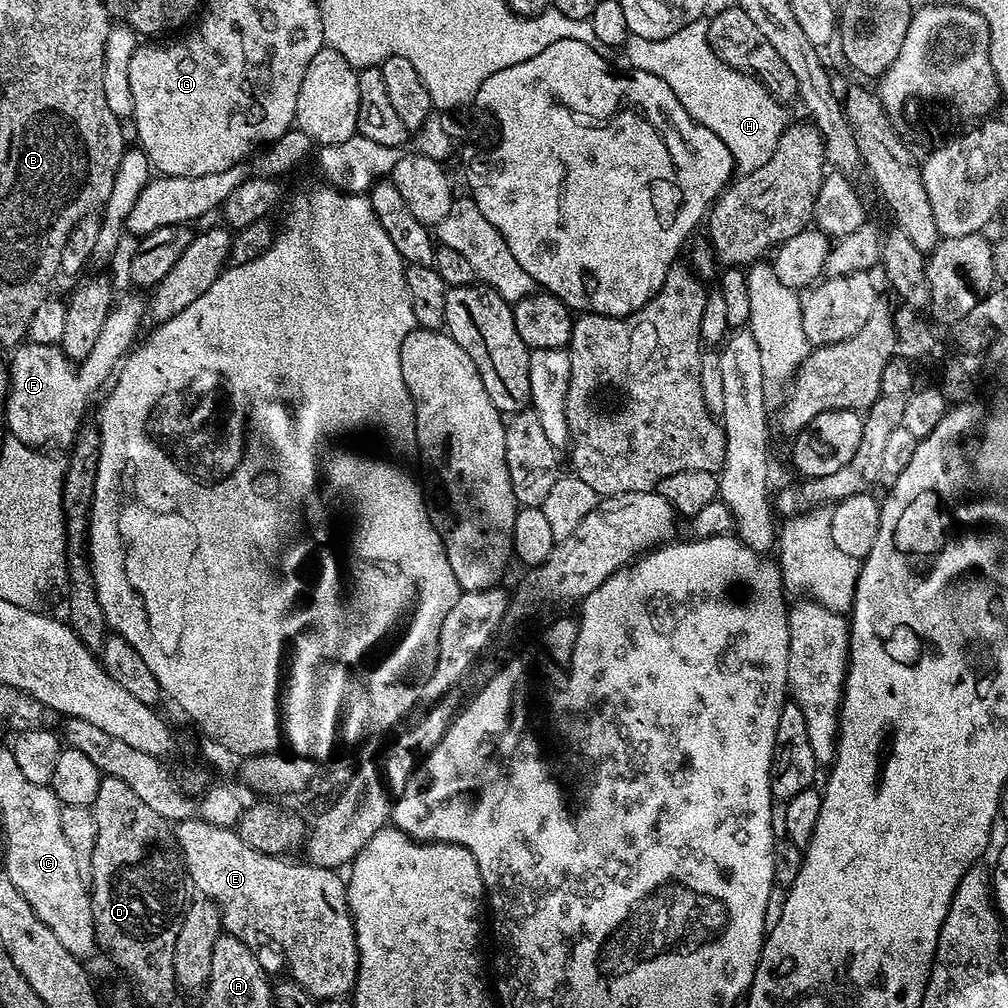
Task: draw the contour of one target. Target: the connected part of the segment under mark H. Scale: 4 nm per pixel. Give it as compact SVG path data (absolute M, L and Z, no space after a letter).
M701 18L690 22L690 26L682 26L678 34L670 34L670 38L638 38L629 35L622 49L623 55L628 55L629 65L642 70L646 74L654 74L654 78L662 78L670 90L674 90L678 102L706 130L714 130L722 142L726 142L726 150L730 150L732 163L737 173L743 174L758 170L766 162L770 162L770 154L778 146L778 138L784 133L790 117L784 113L785 105L764 89L759 80L737 70L722 66L716 56L716 51L708 46L708 20Z

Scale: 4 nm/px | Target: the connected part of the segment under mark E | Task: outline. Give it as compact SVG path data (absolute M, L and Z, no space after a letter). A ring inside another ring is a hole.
M193 818L191 820L178 820L171 825L172 837L176 840L176 846L180 849L180 857L184 859L184 869L188 872L188 879L191 887L196 888L201 897L212 901L217 908L220 909L220 922L223 931L227 935L238 938L249 946L257 946L263 940L273 940L280 947L280 952L284 955L284 960L288 963L287 975L296 983L301 984L307 992L317 1001L334 1000L344 998L355 989L356 971L360 965L358 958L358 946L356 945L356 928L352 925L352 911L348 909L348 885L345 877L334 868L319 868L307 862L299 862L288 860L292 858L281 858L279 856L267 856L258 850L254 850L254 846L246 846L246 842L242 842L242 838L232 828L223 828L222 826L214 826L210 822L206 822L203 818Z

